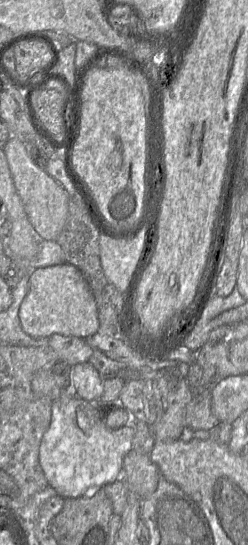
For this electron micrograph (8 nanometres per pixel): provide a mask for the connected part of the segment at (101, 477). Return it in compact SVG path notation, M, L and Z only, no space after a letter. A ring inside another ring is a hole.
M63 389L61 396L52 402L50 425L39 447L39 463L48 485L64 499L92 496L103 486L117 479L125 480L123 461L133 448L136 420L132 418L130 425L111 429L98 415L102 405L100 402L89 402L69 396Z

